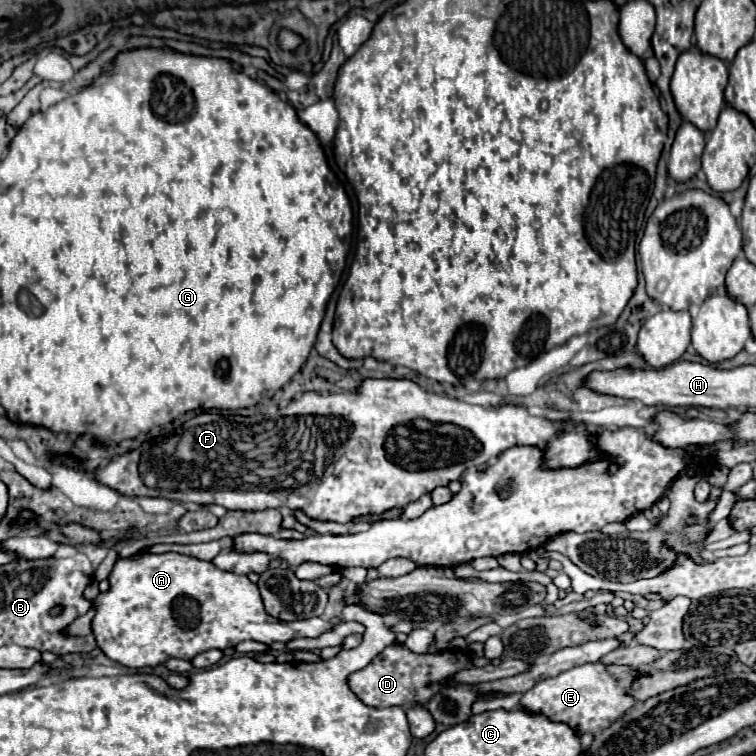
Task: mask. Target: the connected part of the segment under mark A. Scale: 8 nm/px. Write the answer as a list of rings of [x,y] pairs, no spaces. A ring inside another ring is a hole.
[[[144,553],[140,557],[118,559],[112,567],[112,573],[108,575],[108,583],[110,589],[106,593],[100,593],[92,601],[92,605],[96,607],[92,619],[92,635],[96,639],[96,645],[110,659],[136,669],[154,667],[166,663],[172,657],[192,659],[208,649],[224,651],[228,647],[236,647],[240,641],[246,639],[270,645],[274,641],[290,641],[296,637],[318,637],[332,627],[332,623],[322,617],[310,617],[300,621],[280,621],[276,617],[270,617],[264,609],[256,583],[252,583],[246,575],[220,571],[208,561],[200,561],[180,553]]]

